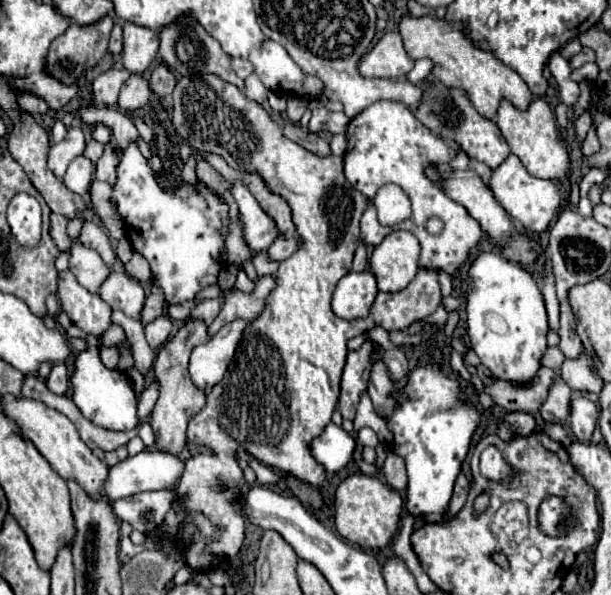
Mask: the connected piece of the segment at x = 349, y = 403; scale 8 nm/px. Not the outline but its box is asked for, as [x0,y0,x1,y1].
[337,341,373,419]

